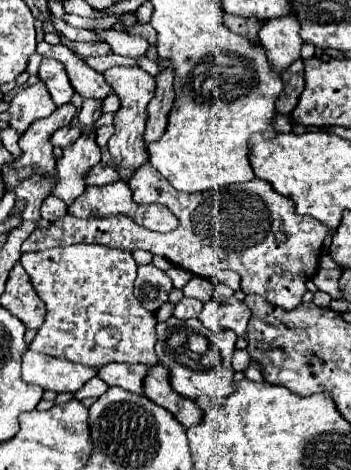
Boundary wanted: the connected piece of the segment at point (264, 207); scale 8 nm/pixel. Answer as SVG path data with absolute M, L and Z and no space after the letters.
M143 164L131 176L129 186L133 190L133 200L139 204L165 204L179 220L177 230L159 234L137 226L125 216L75 218L67 214L45 230L33 230L21 246L23 254L71 244L103 244L129 252L141 248L165 256L175 266L203 278L233 270L241 276L241 290L245 294L259 294L273 306L293 310L301 304L303 294L307 292L305 282L317 274L321 246L329 228L315 218L295 214L293 200L277 194L265 180L255 178L243 184L185 194L173 190L169 180L165 180L151 164Z

